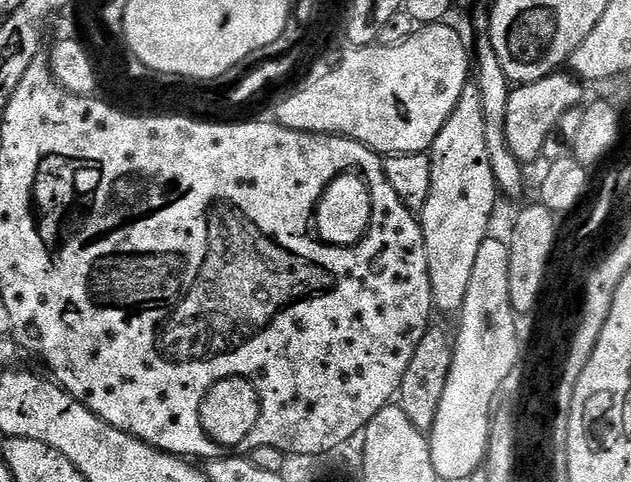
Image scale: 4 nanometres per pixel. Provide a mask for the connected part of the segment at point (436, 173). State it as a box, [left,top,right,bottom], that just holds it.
[418,82,498,314]

